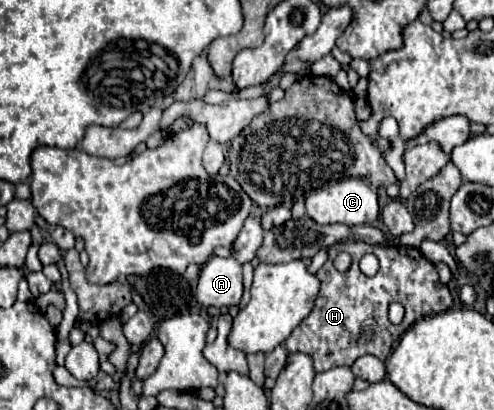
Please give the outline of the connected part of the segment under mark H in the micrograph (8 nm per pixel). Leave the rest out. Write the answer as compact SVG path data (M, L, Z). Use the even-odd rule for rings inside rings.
M340 241L328 249L328 261L324 267L316 273L320 279L320 293L314 301L314 309L310 315L290 333L290 337L284 341L284 347L288 353L306 353L312 357L314 371L328 371L338 365L352 365L358 357L370 353L378 359L386 359L392 351L392 345L400 339L400 335L420 321L426 315L438 315L454 305L454 297L448 289L448 285L440 283L438 271L434 263L430 263L420 249L414 247L394 247L394 245L368 245L358 241ZM346 251L352 257L352 265L348 271L338 271L334 267L334 257ZM364 253L374 253L380 261L380 269L374 277L366 277L358 269L358 261ZM392 301L398 301L404 305L406 315L400 325L394 325L388 319L388 307ZM368 319L376 319L376 335L368 341L360 337L360 327Z

